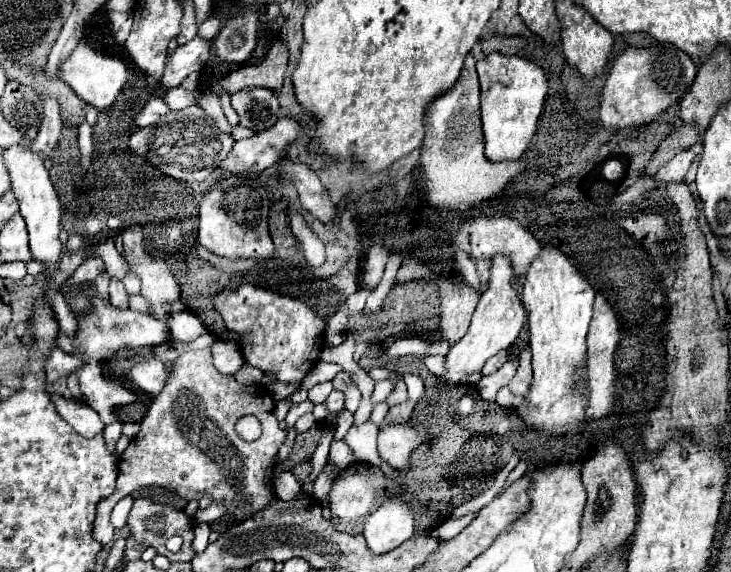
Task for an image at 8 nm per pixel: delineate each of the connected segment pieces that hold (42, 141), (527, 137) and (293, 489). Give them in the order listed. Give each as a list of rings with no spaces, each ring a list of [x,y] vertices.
[[[45,96],[43,98],[43,124],[39,130],[39,136],[29,144],[35,152],[39,152],[43,158],[49,158],[57,140],[59,140],[59,132],[61,132],[61,108],[59,102]]]
[[[489,54],[477,62],[481,82],[481,120],[485,134],[485,156],[493,162],[521,158],[529,146],[547,96],[547,76],[543,68],[521,56]]]
[[[279,470],[276,478],[276,494],[283,501],[290,501],[297,498],[301,492],[301,484],[293,476],[290,470]]]

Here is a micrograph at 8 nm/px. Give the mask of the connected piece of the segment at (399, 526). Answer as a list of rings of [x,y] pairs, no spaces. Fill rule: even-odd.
[[[387,496],[385,502],[367,518],[363,536],[375,554],[385,554],[401,546],[414,533],[414,514],[399,496]]]

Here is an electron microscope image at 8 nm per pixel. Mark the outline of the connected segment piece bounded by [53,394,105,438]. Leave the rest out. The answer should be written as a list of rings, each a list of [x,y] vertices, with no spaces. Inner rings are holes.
[[[53,394],[53,404],[57,412],[85,438],[93,438],[103,432],[105,424],[97,416],[97,412],[85,404],[77,404],[73,400],[65,400],[59,394]]]

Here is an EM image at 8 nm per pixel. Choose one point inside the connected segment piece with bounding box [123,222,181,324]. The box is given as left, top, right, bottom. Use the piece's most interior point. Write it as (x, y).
(158, 285)

